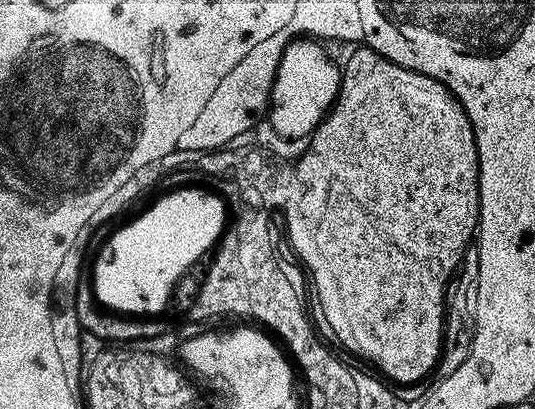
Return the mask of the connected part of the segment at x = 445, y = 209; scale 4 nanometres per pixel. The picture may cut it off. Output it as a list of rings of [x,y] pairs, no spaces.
[[[358,52],[349,64],[342,96],[330,109],[330,112],[318,125],[315,138],[306,145],[307,149],[296,159],[293,166],[295,178],[291,184],[299,186],[299,193],[292,197],[293,208],[283,213],[287,226],[291,250],[315,272],[319,292],[324,299],[329,320],[337,334],[357,352],[367,354],[375,362],[379,362],[389,375],[399,381],[409,380],[409,352],[413,352],[413,344],[421,340],[429,352],[437,354],[437,328],[441,328],[444,318],[441,316],[441,295],[445,284],[445,276],[449,275],[457,257],[461,255],[462,244],[465,244],[473,222],[481,215],[481,192],[477,188],[477,144],[473,140],[473,123],[465,113],[460,100],[450,92],[446,84],[441,84],[427,74],[419,74],[415,70],[405,68],[391,60],[381,57],[378,52]]]

